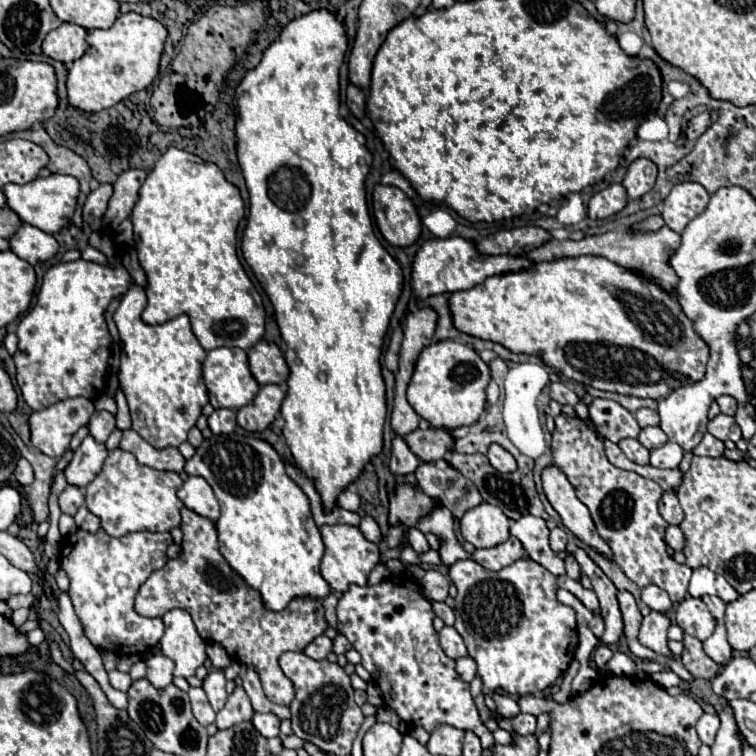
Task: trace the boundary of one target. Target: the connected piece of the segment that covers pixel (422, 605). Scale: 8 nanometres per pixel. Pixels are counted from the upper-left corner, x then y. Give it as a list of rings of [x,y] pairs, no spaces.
[[[395,575],[381,581],[379,585],[349,587],[349,591],[343,593],[337,603],[337,617],[339,633],[343,633],[353,649],[361,655],[361,665],[371,673],[375,685],[381,689],[385,707],[391,707],[411,727],[421,725],[431,733],[437,725],[447,723],[457,729],[473,731],[485,749],[493,747],[493,733],[483,725],[479,717],[475,701],[469,693],[469,683],[457,675],[455,661],[449,659],[439,645],[439,635],[433,629],[435,613],[431,601],[423,597],[419,583],[411,575]]]

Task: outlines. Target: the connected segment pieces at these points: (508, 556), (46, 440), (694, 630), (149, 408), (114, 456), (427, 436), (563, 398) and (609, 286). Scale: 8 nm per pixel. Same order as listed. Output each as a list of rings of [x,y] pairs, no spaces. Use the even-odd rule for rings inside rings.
[[[509,537],[505,543],[491,547],[491,549],[475,549],[475,553],[471,555],[473,561],[477,561],[479,565],[483,565],[485,569],[493,569],[499,571],[519,559],[523,559],[527,553],[523,551],[523,545],[519,543],[519,539]]]
[[[65,399],[29,417],[31,443],[45,455],[61,457],[69,449],[75,431],[89,421],[95,412],[89,399]]]
[[[685,597],[677,607],[677,625],[685,633],[705,641],[715,629],[715,619],[709,613],[709,609],[703,603],[703,599]]]
[[[131,285],[113,313],[125,351],[121,353],[119,385],[129,401],[133,429],[153,447],[179,447],[187,441],[187,431],[197,423],[201,409],[209,403],[201,375],[207,353],[195,339],[187,315],[179,315],[162,325],[147,325],[141,319],[145,305],[145,291],[139,285]]]
[[[123,449],[109,451],[109,457],[95,477],[93,483],[85,487],[85,501],[91,513],[101,519],[101,527],[111,537],[123,537],[135,531],[171,531],[179,527],[183,503],[177,497],[177,489],[183,485],[177,473],[157,471],[151,467],[141,467],[135,455]]]
[[[425,427],[425,429],[415,429],[405,437],[409,449],[427,463],[435,463],[443,459],[451,449],[453,449],[453,435],[449,429],[443,427]]]
[[[561,381],[549,385],[549,395],[551,395],[551,399],[555,399],[561,405],[575,405],[575,393]]]
[[[563,257],[535,263],[531,269],[493,275],[481,285],[451,293],[449,307],[451,319],[459,331],[501,343],[513,353],[541,353],[541,361],[567,379],[601,391],[663,399],[671,389],[699,381],[709,361],[709,347],[693,331],[677,299],[605,257]]]

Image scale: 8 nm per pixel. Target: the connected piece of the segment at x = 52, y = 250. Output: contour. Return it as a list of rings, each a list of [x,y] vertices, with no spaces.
[[[23,223],[19,231],[11,237],[11,251],[31,265],[51,259],[57,253],[57,249],[59,245],[53,239],[53,235],[27,223]]]

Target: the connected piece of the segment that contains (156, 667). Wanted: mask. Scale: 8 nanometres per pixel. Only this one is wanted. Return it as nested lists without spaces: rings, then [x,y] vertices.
[[[155,653],[149,659],[145,659],[145,663],[147,663],[147,679],[153,683],[153,687],[163,689],[171,685],[175,663],[169,657],[165,657],[163,653]]]

